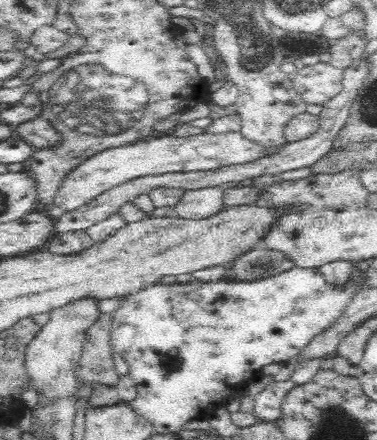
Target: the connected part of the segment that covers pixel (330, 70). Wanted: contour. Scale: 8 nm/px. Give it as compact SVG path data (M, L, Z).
M327 60L304 66L291 77L294 89L307 105L321 105L334 99L343 87L343 69L336 69Z

